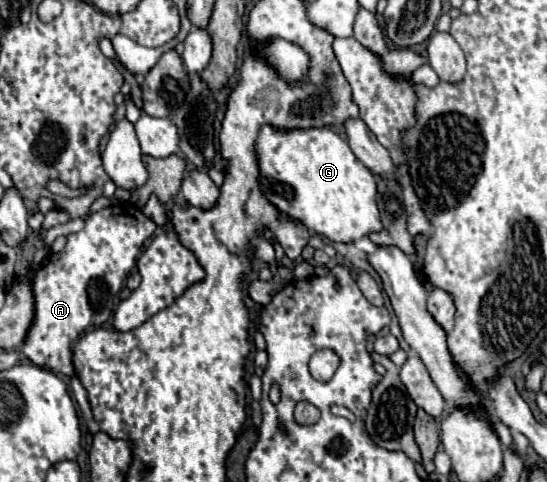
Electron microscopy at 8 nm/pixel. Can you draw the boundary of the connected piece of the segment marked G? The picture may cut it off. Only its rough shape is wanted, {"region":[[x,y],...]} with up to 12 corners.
{"region":[[328,127],[256,141],[262,193],[330,241],[382,231],[376,179]]}

